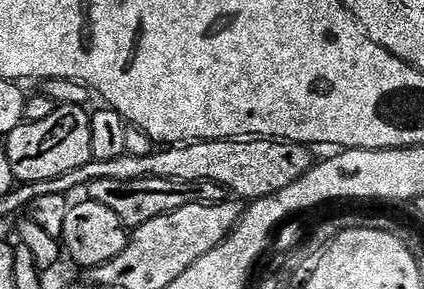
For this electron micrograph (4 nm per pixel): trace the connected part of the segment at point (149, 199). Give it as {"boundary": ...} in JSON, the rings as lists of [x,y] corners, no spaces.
{"boundary":[[[147,177],[135,181],[91,181],[87,187],[87,196],[88,199],[99,202],[99,206],[107,206],[114,214],[119,214],[126,228],[132,230],[143,226],[143,222],[151,222],[151,218],[159,218],[171,210],[179,210],[179,206],[195,203],[219,204],[226,199],[227,193],[215,182],[189,183],[167,178]]]}

